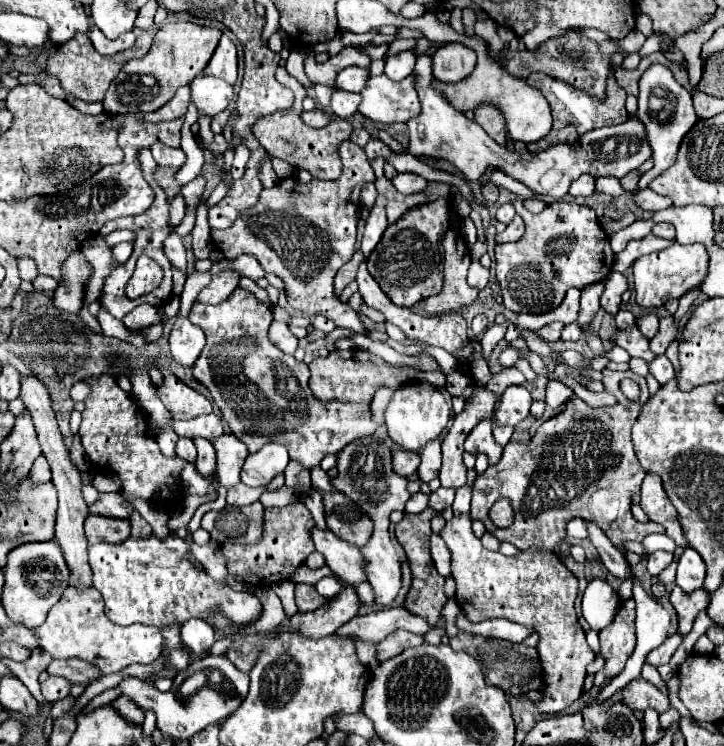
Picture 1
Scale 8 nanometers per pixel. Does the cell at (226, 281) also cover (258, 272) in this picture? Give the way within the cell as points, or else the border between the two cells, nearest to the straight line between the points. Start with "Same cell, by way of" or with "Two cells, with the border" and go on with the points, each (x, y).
Two cells, with the border (212, 275), (220, 274), (221, 272), (231, 271), (239, 273), (240, 277)

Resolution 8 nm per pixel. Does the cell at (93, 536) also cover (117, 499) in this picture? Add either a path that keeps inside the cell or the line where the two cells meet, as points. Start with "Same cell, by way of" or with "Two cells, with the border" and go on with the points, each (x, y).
Two cells, with the border (90, 513), (99, 516), (108, 516), (109, 518), (129, 519)

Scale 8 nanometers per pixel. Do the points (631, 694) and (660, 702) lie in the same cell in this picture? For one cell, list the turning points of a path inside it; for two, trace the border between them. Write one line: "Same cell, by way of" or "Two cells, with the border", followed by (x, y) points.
Same cell, by way of (658, 697)

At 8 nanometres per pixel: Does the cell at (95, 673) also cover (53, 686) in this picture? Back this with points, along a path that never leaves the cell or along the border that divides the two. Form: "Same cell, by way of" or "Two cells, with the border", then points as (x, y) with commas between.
Two cells, with the border (50, 675), (60, 676), (61, 678), (67, 680), (68, 683), (71, 683), (72, 685)

